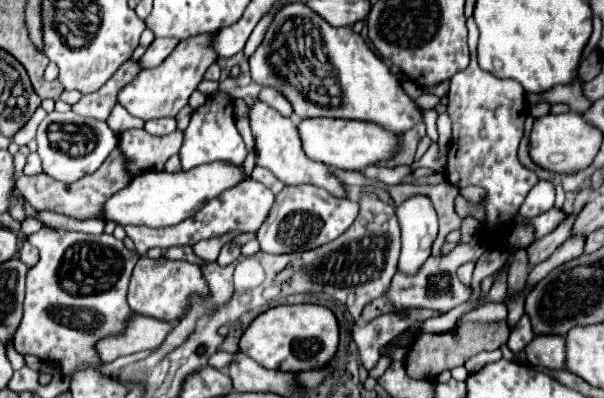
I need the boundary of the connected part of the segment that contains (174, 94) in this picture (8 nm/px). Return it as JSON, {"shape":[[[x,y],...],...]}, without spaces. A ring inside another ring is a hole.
{"shape":[[[216,32],[210,34],[200,34],[196,38],[186,38],[182,40],[176,50],[158,66],[150,70],[142,70],[140,76],[136,76],[128,86],[124,86],[118,94],[118,102],[136,118],[140,120],[150,120],[150,118],[164,118],[164,116],[176,116],[180,108],[188,104],[190,94],[196,90],[196,86],[202,82],[204,72],[208,70],[210,64],[216,62],[216,52],[214,52],[214,36]]]}

